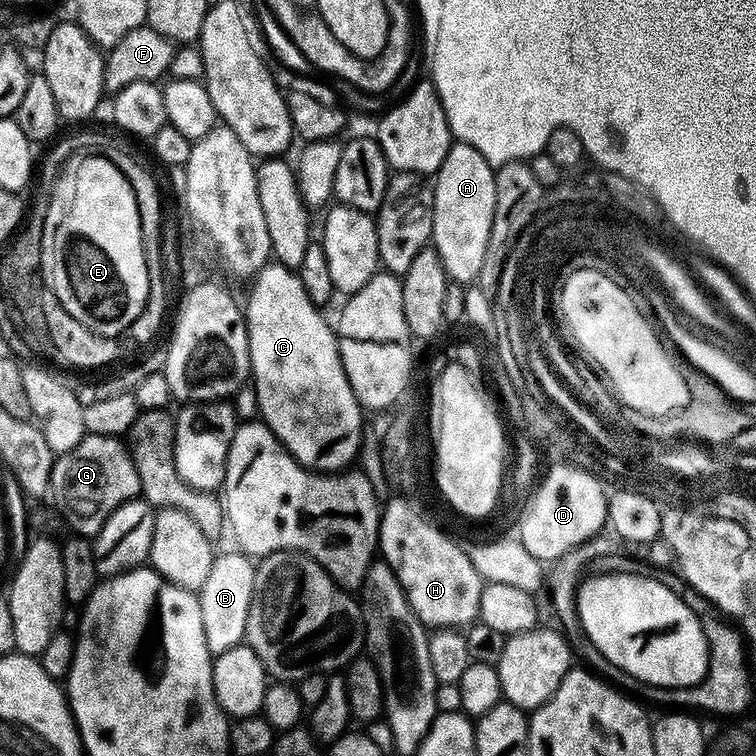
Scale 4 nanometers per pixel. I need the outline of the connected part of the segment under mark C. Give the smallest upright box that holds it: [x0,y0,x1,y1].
[242,262,366,474]

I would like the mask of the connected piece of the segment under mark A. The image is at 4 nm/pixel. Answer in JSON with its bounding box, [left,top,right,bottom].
[432,143,496,286]

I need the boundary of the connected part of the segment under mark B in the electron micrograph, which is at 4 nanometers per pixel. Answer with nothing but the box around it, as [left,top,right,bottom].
[199,550,256,657]

